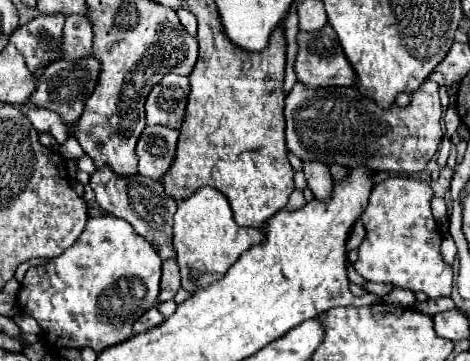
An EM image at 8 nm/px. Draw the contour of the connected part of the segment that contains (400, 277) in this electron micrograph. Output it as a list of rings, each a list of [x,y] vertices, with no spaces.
[[[389,176],[373,188],[369,204],[361,214],[367,234],[359,246],[359,260],[353,264],[363,278],[425,292],[429,298],[451,294],[453,270],[439,254],[441,236],[429,206],[431,196],[433,192],[427,182],[401,176]]]

